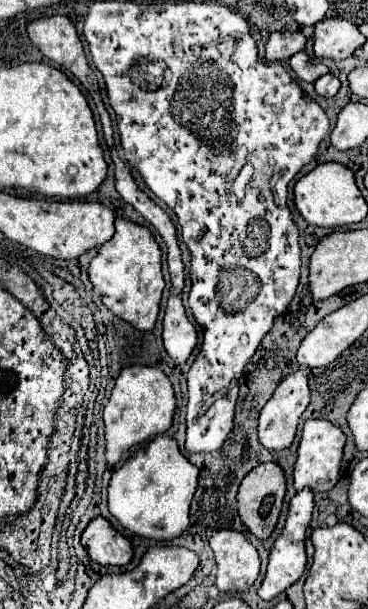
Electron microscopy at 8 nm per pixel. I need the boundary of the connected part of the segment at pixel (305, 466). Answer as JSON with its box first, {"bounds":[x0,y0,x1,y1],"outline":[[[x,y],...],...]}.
{"bounds":[294,420,346,492],"outline":[[[306,420],[302,428],[298,460],[294,466],[294,488],[300,492],[302,488],[312,488],[314,492],[328,492],[340,480],[340,464],[344,456],[346,434],[340,426],[328,420]]]}

